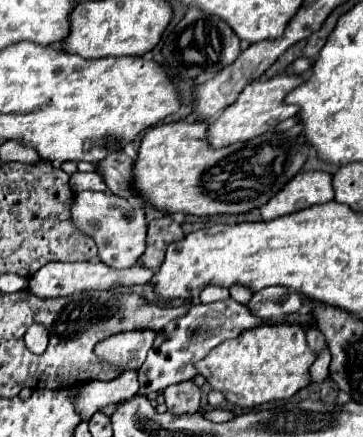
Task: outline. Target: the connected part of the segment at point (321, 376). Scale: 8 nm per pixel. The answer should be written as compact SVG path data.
M326 349L310 367L310 377L312 377L310 383L322 383L324 379L328 379L328 375L330 375L328 367L330 367L330 351Z

